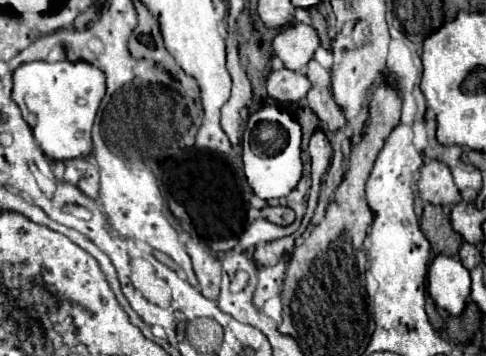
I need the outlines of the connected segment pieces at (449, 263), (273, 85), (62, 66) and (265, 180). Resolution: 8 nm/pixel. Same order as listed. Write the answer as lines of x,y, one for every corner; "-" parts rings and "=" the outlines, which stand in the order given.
436,256
428,270
428,292
434,302
460,316
470,296
470,272
452,256
=
288,68
276,70
268,76
266,82
268,96
278,102
298,102
310,90
310,80
302,72
292,72
=
24,62
14,70
12,100
22,110
24,120
32,118
38,146
54,160
82,158
92,152
90,130
104,92
104,72
88,62
=
264,106
250,114
242,136
242,162
250,188
264,200
288,196
302,176
300,124
278,106

